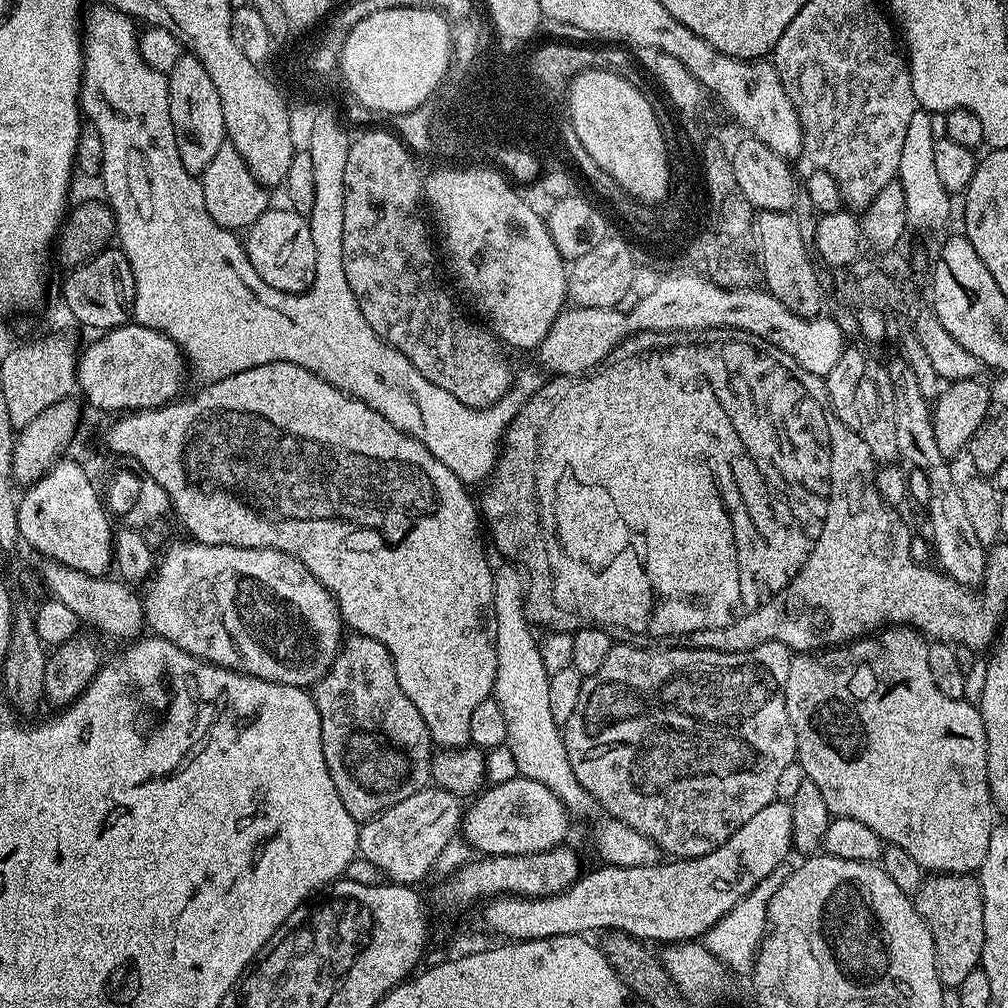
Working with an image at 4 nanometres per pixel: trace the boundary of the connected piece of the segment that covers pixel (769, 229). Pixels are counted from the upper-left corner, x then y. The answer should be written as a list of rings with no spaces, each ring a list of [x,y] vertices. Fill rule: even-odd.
[[[791,211],[760,212],[754,220],[754,231],[763,287],[794,314],[819,317],[826,289],[820,284],[818,268],[812,265],[814,256],[810,251],[809,241],[802,238],[802,230],[795,215]]]

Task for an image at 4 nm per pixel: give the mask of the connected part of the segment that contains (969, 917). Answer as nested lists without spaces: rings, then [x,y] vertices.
[[[962,872],[929,875],[916,889],[914,903],[934,938],[938,978],[945,989],[955,990],[960,987],[966,974],[970,974],[970,970],[981,967],[984,907],[980,881],[975,875]]]

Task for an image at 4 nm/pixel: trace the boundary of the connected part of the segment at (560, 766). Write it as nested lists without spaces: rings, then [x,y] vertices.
[[[501,563],[501,568],[495,569],[492,581],[494,582],[494,610],[496,611],[496,657],[498,658],[498,670],[494,678],[494,686],[492,687],[492,696],[498,702],[498,706],[502,710],[502,718],[506,718],[506,734],[508,742],[506,747],[510,750],[510,754],[514,754],[514,762],[516,763],[516,771],[521,776],[530,778],[534,782],[542,782],[542,786],[546,786],[546,790],[550,790],[553,794],[564,803],[564,807],[569,811],[577,812],[580,816],[588,816],[592,811],[597,811],[598,805],[595,798],[590,795],[587,790],[578,782],[578,778],[574,778],[574,770],[570,766],[570,758],[566,754],[566,746],[564,745],[564,737],[562,735],[561,725],[556,723],[556,720],[550,710],[550,682],[546,666],[542,666],[542,654],[540,653],[540,640],[535,636],[533,625],[530,623],[527,614],[524,612],[524,593],[526,591],[526,580],[522,575],[519,567],[513,566],[511,563]]]

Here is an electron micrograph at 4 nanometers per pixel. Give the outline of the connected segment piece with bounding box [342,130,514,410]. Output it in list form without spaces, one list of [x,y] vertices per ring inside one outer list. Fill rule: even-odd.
[[[391,131],[364,132],[360,137],[357,135],[353,139],[350,146],[350,158],[346,162],[346,182],[344,183],[346,202],[342,210],[342,266],[346,270],[346,282],[350,282],[350,290],[354,290],[354,298],[358,302],[358,310],[362,310],[362,318],[366,318],[366,322],[370,322],[370,330],[374,330],[374,334],[378,334],[378,338],[382,338],[387,344],[394,346],[394,350],[398,350],[398,354],[406,354],[406,358],[410,358],[410,366],[414,366],[414,370],[418,370],[418,374],[422,374],[422,378],[426,378],[426,382],[434,382],[434,386],[442,386],[442,390],[454,394],[454,398],[458,398],[458,402],[462,402],[462,406],[483,410],[508,395],[508,388],[512,386],[514,368],[508,365],[507,354],[509,355],[509,353],[506,351],[505,345],[497,340],[495,334],[487,327],[477,323],[463,307],[460,309],[452,301],[451,294],[440,285],[440,276],[436,273],[436,256],[432,253],[432,240],[428,237],[428,228],[424,225],[423,214],[420,213],[422,199],[417,195],[416,172],[412,170],[412,167],[414,167],[414,162],[410,162],[403,140]]]

